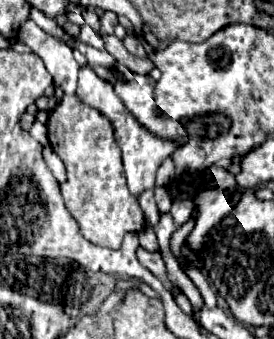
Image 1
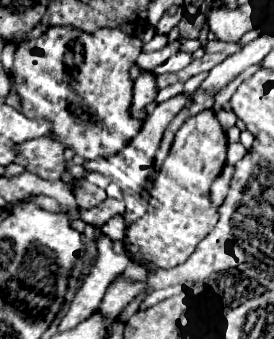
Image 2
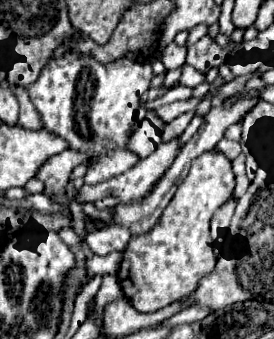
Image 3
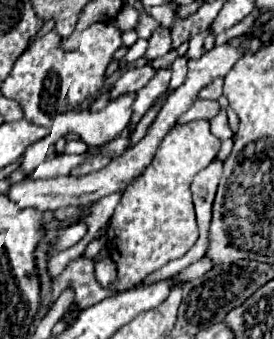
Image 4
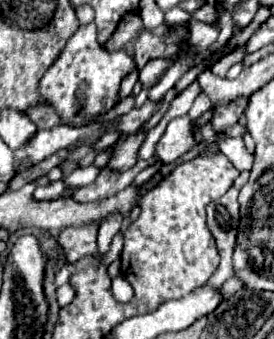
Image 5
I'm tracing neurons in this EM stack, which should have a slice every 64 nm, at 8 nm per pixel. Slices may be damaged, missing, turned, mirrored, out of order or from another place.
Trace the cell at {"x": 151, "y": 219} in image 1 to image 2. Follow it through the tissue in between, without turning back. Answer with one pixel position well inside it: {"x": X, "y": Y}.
{"x": 134, "y": 208}

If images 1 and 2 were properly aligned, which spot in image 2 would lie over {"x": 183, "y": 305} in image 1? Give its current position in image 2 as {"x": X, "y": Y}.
{"x": 104, "y": 322}

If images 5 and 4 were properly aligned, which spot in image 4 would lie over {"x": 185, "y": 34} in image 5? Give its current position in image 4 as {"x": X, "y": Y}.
{"x": 161, "y": 14}

